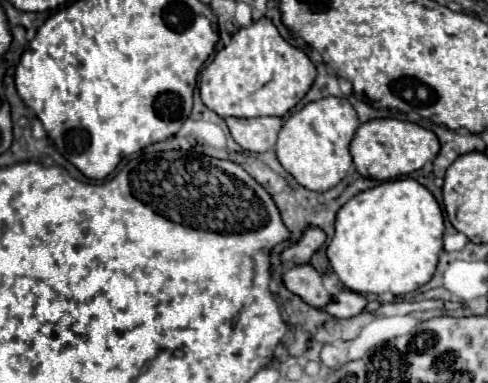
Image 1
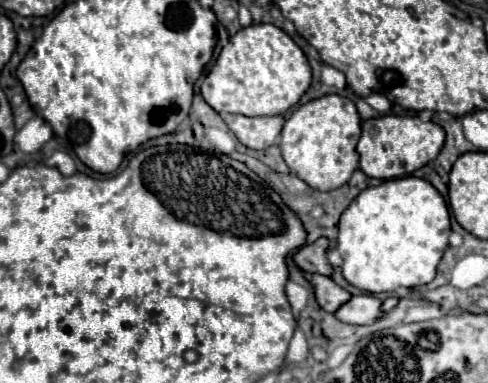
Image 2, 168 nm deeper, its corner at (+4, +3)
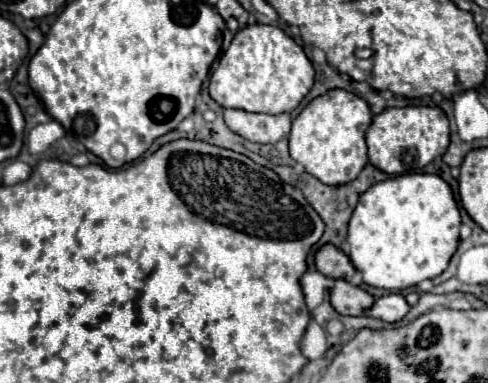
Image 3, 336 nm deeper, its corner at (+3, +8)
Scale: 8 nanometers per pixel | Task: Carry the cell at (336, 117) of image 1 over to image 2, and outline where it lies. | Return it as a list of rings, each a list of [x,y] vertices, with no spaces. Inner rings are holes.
[[[324,95],[300,105],[286,119],[280,135],[280,151],[290,171],[304,183],[316,191],[332,191],[344,185],[358,167],[358,139],[360,117],[354,103],[342,95]]]

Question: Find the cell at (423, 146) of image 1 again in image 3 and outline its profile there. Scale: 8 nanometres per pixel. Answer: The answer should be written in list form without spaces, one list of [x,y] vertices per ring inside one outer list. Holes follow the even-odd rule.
[[[437,106],[387,108],[373,118],[367,130],[369,162],[387,174],[421,172],[437,156],[443,156],[447,146],[449,146],[449,118]]]

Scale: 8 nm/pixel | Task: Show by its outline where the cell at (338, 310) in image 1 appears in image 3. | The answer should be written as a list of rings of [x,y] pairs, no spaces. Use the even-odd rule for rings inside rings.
[[[387,294],[387,296],[377,298],[373,308],[367,310],[365,314],[385,320],[385,322],[401,322],[409,310],[411,310],[411,306],[407,304],[403,294]]]

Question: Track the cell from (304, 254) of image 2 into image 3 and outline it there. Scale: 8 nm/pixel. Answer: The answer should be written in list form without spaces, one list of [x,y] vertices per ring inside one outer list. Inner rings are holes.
[[[325,244],[317,256],[315,256],[315,266],[321,274],[333,278],[333,280],[351,280],[353,274],[357,272],[353,262],[349,260],[349,256],[337,248],[333,248],[331,244]]]

